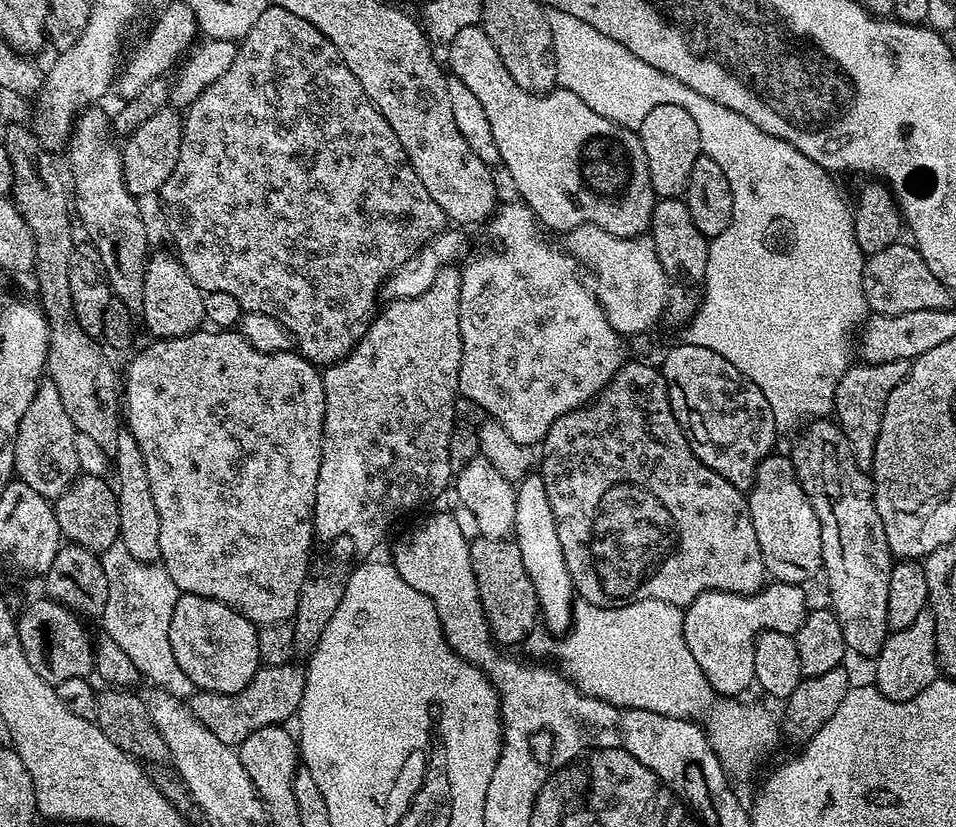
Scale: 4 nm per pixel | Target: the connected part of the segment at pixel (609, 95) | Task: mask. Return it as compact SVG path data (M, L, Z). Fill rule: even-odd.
M548 8L552 49L556 59L556 83L578 94L594 114L610 118L632 128L654 110L654 106L682 106L698 125L700 151L722 166L722 174L730 178L730 194L734 194L734 214L730 226L722 234L711 237L708 261L702 277L704 297L695 305L690 319L683 325L683 343L706 346L714 354L722 354L770 402L774 422L781 433L788 432L799 420L811 422L833 411L838 382L853 363L854 337L867 321L870 309L862 290L865 255L854 238L853 209L836 189L833 173L814 162L782 138L766 134L750 118L690 90L678 78L662 74L650 62L642 62L626 46L598 34L590 22L574 18L560 8Z

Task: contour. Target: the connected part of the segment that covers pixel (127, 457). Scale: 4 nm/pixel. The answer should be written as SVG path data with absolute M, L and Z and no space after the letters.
M122 430L114 445L114 487L118 502L118 526L120 527L119 543L134 554L134 558L145 562L156 562L160 558L160 523L158 509L154 507L154 494L150 494L150 474L146 474L146 464L142 458L142 450L138 450L138 442L131 432Z

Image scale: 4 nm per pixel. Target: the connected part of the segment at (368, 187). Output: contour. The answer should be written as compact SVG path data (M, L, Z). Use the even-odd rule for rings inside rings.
M268 6L265 7L262 18L258 18L258 22L254 22L254 26L250 26L250 30L243 40L239 41L236 57L234 58L234 66L230 66L230 70L226 70L226 74L222 74L222 78L218 78L218 82L210 82L210 86L206 86L206 90L202 90L202 94L198 94L196 101L188 105L183 122L184 133L182 134L182 146L178 150L178 166L174 166L174 174L170 174L170 178L166 179L165 184L160 188L158 199L164 203L164 220L168 223L168 232L172 235L173 246L176 247L174 249L175 255L186 270L186 274L190 274L190 278L200 287L201 292L205 294L209 292L230 294L232 297L238 298L240 307L244 312L261 312L262 314L272 316L288 331L291 339L294 341L295 351L311 364L327 366L336 364L339 360L345 360L354 350L357 342L368 333L368 327L378 315L376 295L378 297L381 295L384 281L411 258L419 248L426 246L426 242L430 242L430 238L434 238L439 232L445 231L446 228L446 217L443 210L438 206L438 202L434 202L434 198L430 198L429 192L426 191L426 186L422 186L422 178L418 178L418 174L414 172L413 166L407 160L406 151L402 148L402 143L398 142L398 137L394 130L391 129L386 118L382 116L372 104L370 98L366 96L366 92L359 85L358 79L350 72L350 67L346 66L346 62L342 62L338 50L332 45L330 38L326 38L326 34L322 34L322 30L310 26L310 22L306 22L306 18L298 18L298 14L290 14L290 10Z

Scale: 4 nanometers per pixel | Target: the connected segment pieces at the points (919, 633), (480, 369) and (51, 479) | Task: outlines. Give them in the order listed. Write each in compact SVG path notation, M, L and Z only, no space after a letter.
M924 611L906 626L906 630L892 632L884 640L882 650L874 657L876 680L874 687L891 700L909 700L938 678L938 661L936 659L936 631L931 611Z
M523 203L508 204L497 207L491 221L492 236L498 243L504 244L501 248L496 248L493 252L484 252L481 256L473 255L471 259L463 265L460 277L462 278L462 294L460 295L460 309L458 310L458 322L460 323L460 333L462 334L462 366L458 370L459 395L471 398L473 402L478 402L482 410L486 410L491 419L496 420L514 438L514 442L536 446L543 441L544 435L550 430L550 426L562 414L572 412L575 408L590 400L596 399L601 390L614 378L614 374L622 365L626 363L624 356L625 337L610 326L606 314L602 310L600 301L597 300L595 291L591 287L584 285L584 280L580 277L582 273L581 265L575 256L563 247L555 248L550 241L544 240L545 233L538 223L535 214L529 208L525 208Z
M41 379L38 390L30 406L26 406L26 414L22 414L22 422L18 426L14 446L15 475L42 496L61 496L81 475L78 453L74 451L76 434L74 422L70 422L70 417L62 406L58 386L54 386L51 379Z

